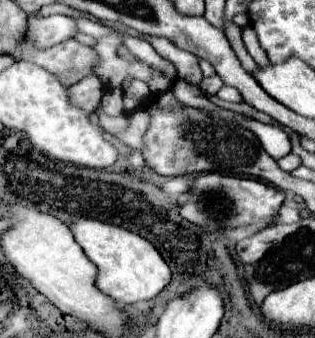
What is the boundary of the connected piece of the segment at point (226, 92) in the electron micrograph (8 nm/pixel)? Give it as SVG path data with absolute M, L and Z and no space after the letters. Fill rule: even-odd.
M222 87L218 93L218 99L222 99L222 101L232 102L232 103L241 103L243 102L243 98L241 95L238 95L238 91L233 87Z

